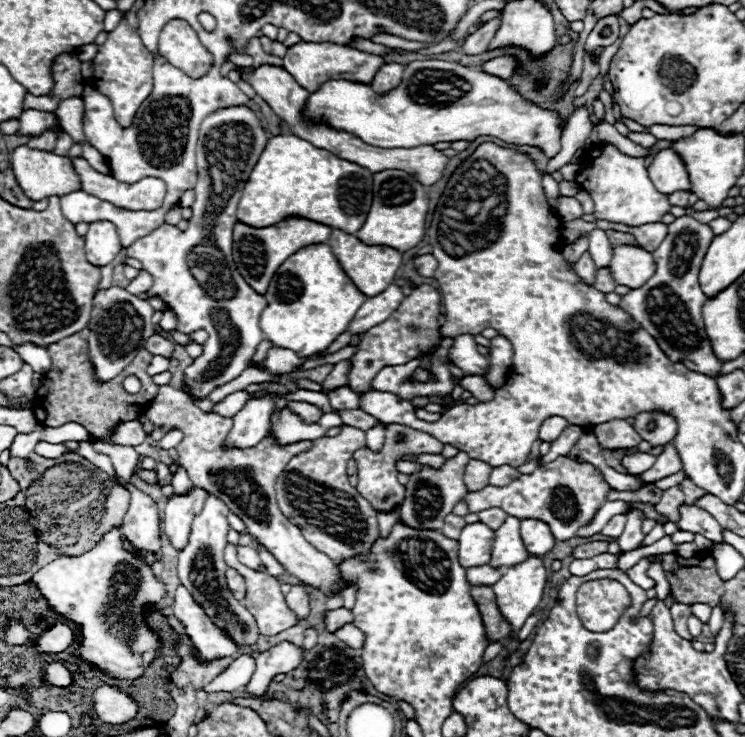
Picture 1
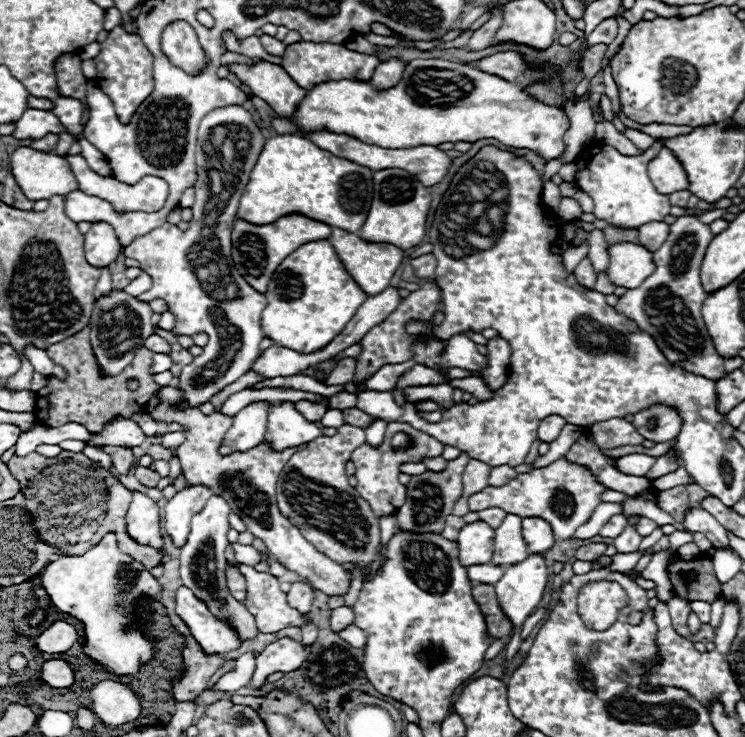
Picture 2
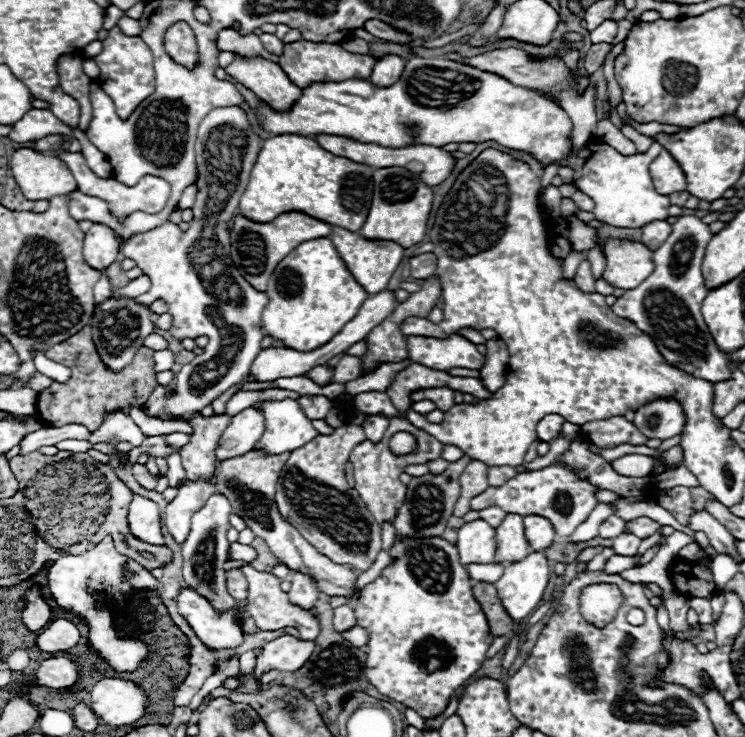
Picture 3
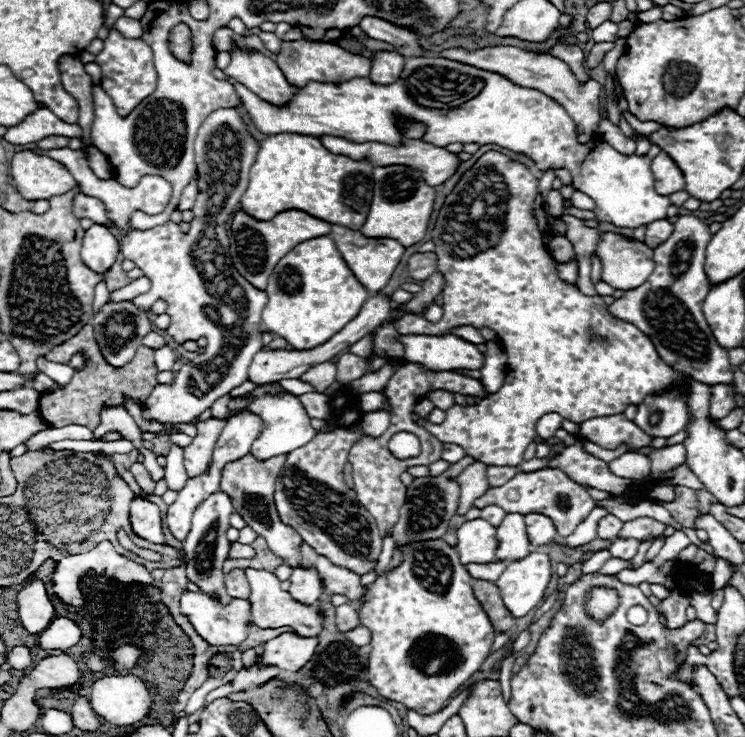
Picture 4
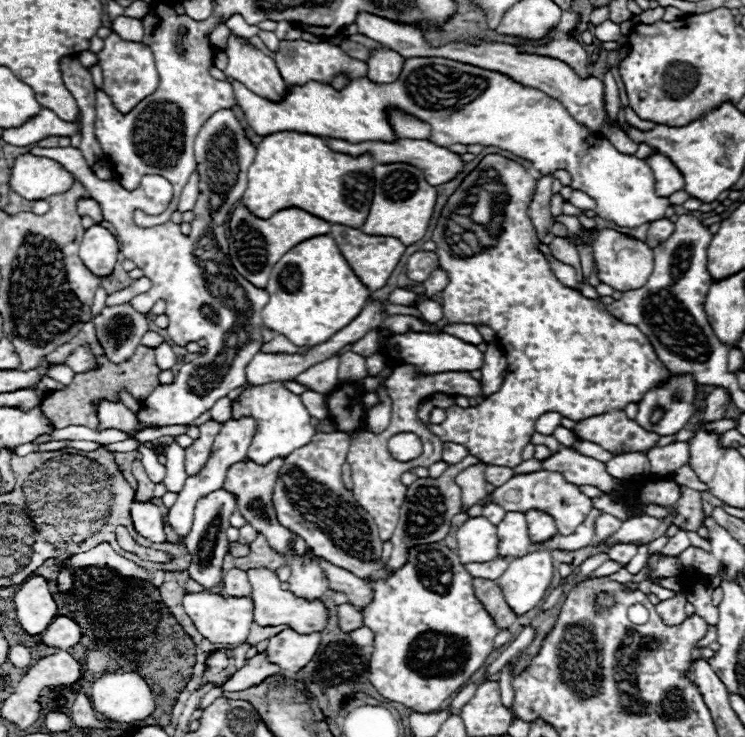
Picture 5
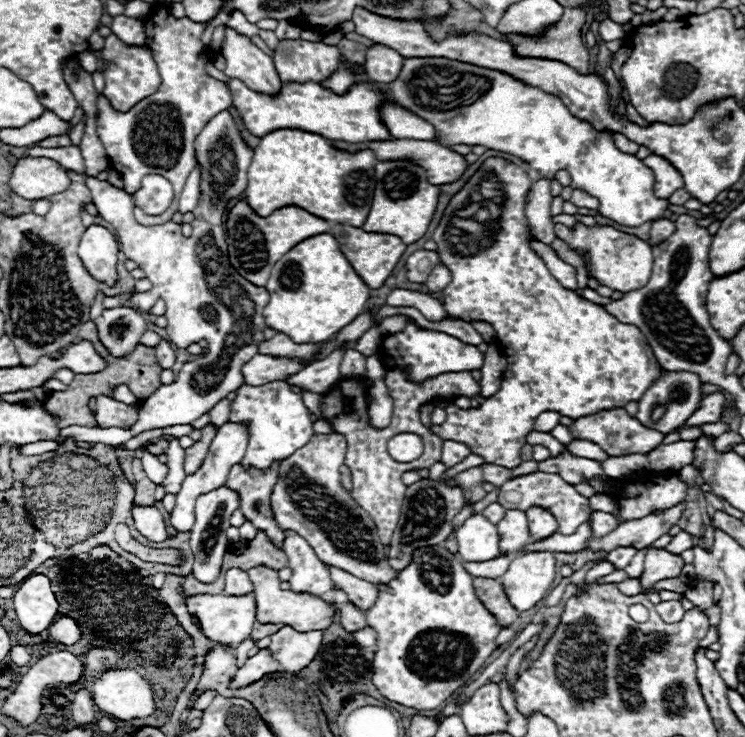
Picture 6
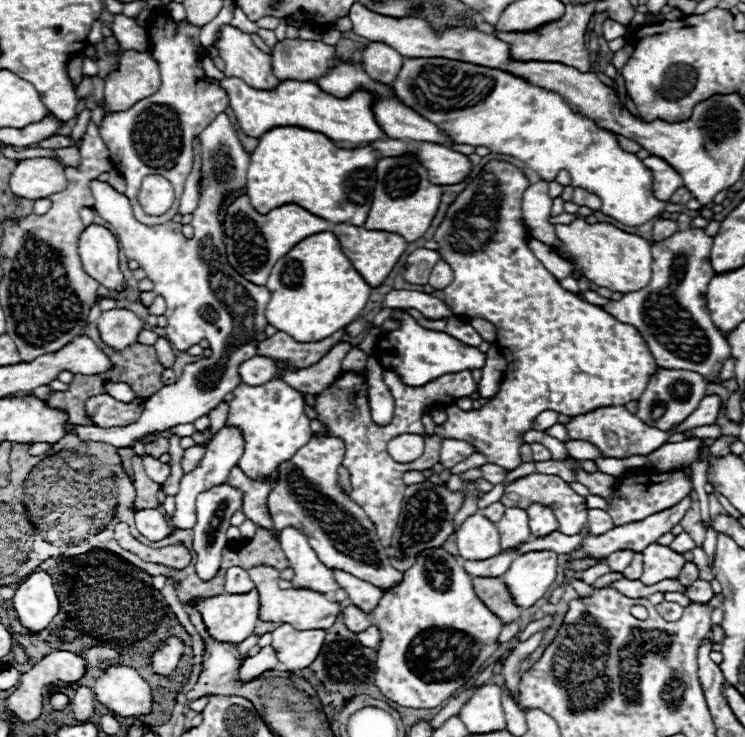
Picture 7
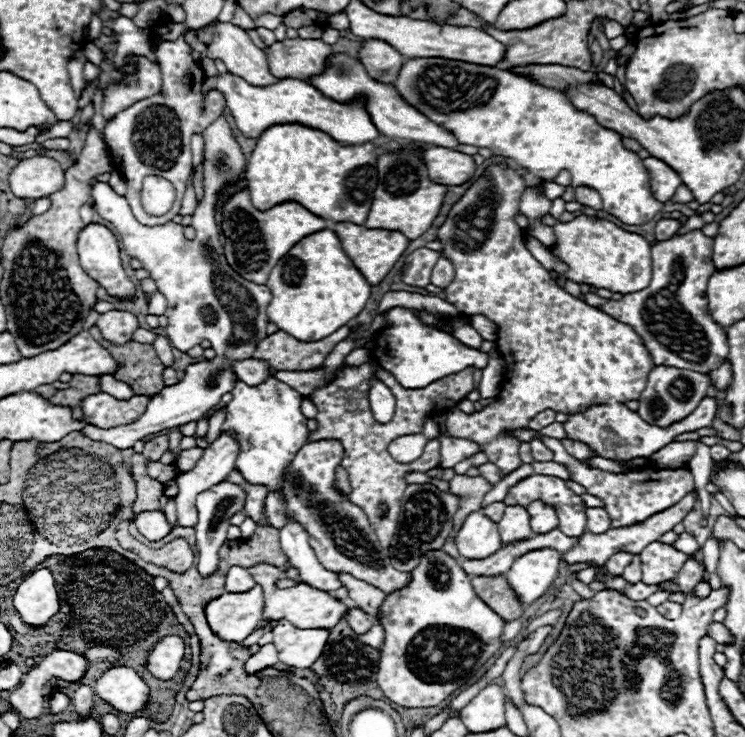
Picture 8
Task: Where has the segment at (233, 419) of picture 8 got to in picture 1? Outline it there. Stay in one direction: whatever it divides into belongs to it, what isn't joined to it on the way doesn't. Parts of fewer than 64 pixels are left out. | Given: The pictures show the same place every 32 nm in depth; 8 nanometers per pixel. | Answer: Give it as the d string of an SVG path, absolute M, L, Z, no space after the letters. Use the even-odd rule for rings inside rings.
M288 410L272 414L272 430L280 444L290 444L298 440L316 440L326 436L326 430L343 425L337 412L323 414L316 424L304 424L300 418L294 418Z

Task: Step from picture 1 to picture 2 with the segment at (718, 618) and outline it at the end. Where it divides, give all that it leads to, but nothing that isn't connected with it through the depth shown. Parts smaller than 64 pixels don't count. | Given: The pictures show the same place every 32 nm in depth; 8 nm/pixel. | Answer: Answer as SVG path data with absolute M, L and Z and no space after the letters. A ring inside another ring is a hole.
M720 597L711 604L712 612L711 612L711 620L709 624L713 629L716 629L721 622L723 607L725 603L726 602L724 598Z

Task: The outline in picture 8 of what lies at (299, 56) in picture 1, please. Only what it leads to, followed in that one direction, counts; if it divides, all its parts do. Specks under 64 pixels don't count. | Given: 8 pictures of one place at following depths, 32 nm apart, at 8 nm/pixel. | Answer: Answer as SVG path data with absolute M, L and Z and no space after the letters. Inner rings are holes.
M282 40L268 46L268 66L276 78L296 78L306 80L322 74L326 60L334 54L330 44L322 40Z

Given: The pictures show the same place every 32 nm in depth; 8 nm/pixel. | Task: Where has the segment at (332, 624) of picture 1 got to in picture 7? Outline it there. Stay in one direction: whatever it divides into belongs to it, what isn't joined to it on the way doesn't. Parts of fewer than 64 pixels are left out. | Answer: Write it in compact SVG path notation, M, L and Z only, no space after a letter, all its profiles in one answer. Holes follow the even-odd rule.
M348 604L342 608L342 622L346 624L348 630L354 630L354 632L362 632L370 626L370 620L368 620L368 614L358 610L356 606Z

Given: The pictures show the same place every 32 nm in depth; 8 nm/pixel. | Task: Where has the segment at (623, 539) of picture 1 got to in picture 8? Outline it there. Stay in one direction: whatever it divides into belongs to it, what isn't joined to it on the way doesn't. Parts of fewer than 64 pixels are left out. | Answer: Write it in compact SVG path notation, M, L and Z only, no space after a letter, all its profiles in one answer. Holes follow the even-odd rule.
M618 552L618 554L612 554L612 556L608 558L608 562L606 562L608 572L610 572L612 576L620 576L620 574L624 572L624 568L632 562L632 558L634 558L634 554L630 554L630 552Z

